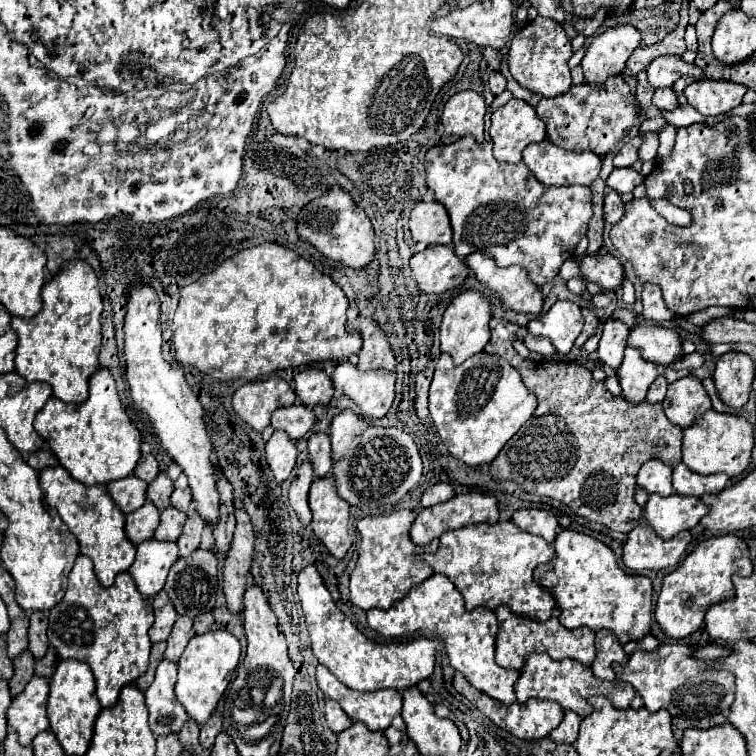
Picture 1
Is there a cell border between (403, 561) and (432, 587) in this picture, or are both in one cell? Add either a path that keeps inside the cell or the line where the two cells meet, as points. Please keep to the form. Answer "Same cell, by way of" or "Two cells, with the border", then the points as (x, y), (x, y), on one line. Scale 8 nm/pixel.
Two cells, with the border (366, 611), (372, 609), (389, 610), (391, 606), (395, 605), (395, 602), (405, 598), (415, 586), (430, 578), (434, 573)

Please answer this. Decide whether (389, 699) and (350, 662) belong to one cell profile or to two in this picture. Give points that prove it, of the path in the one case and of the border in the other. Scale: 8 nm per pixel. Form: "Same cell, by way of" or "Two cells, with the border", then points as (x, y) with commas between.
Two cells, with the border (320, 663), (323, 666), (326, 666), (343, 684), (345, 684), (345, 686), (358, 690), (359, 692), (374, 692), (384, 689), (393, 689), (401, 693)

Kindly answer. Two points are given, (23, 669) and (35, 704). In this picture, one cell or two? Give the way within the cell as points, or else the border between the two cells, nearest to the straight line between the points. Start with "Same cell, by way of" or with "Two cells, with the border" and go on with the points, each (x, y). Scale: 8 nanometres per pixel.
Two cells, with the border (12, 697), (18, 696), (25, 689), (25, 686), (31, 681), (31, 678), (36, 675)

